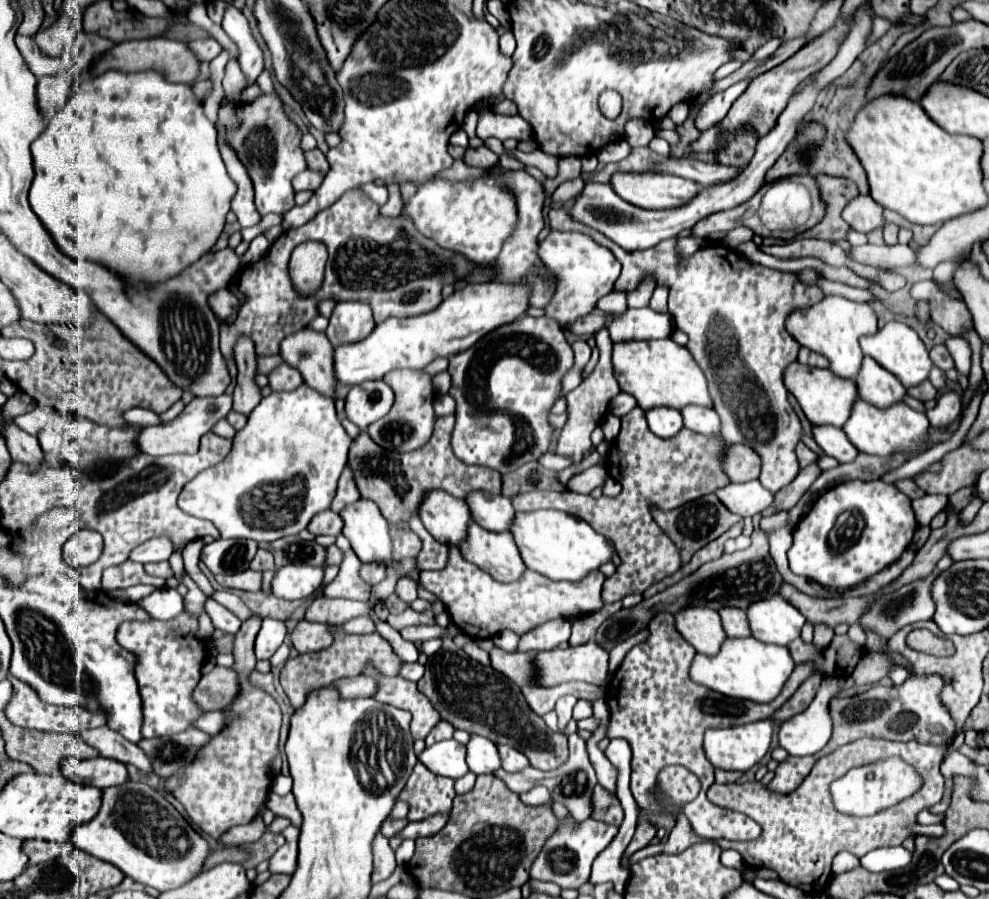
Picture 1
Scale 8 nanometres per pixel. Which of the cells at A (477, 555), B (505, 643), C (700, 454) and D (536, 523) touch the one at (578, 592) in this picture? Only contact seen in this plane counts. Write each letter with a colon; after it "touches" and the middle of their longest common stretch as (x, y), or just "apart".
A: touches (486, 571)
B: touches (508, 629)
C: touches (601, 591)
D: touches (560, 580)

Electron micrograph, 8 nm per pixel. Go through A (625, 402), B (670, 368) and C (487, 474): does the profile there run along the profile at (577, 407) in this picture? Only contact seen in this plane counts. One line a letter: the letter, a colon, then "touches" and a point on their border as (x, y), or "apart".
A: touches (612, 400)
B: touches (613, 368)
C: apart

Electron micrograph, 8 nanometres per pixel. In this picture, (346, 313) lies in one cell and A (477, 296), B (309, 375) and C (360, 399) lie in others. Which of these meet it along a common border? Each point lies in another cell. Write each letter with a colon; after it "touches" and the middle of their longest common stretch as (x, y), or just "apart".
A: touches (358, 340)
B: touches (328, 340)
C: apart

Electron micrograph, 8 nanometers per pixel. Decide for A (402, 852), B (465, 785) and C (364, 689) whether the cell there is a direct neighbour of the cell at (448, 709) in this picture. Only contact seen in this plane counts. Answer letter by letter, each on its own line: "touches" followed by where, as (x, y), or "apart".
A: apart
B: apart
C: apart

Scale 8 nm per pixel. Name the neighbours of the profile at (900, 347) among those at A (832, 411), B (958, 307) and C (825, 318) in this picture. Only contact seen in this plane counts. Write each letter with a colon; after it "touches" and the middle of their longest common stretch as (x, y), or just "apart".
A: apart
B: apart
C: touches (864, 336)

